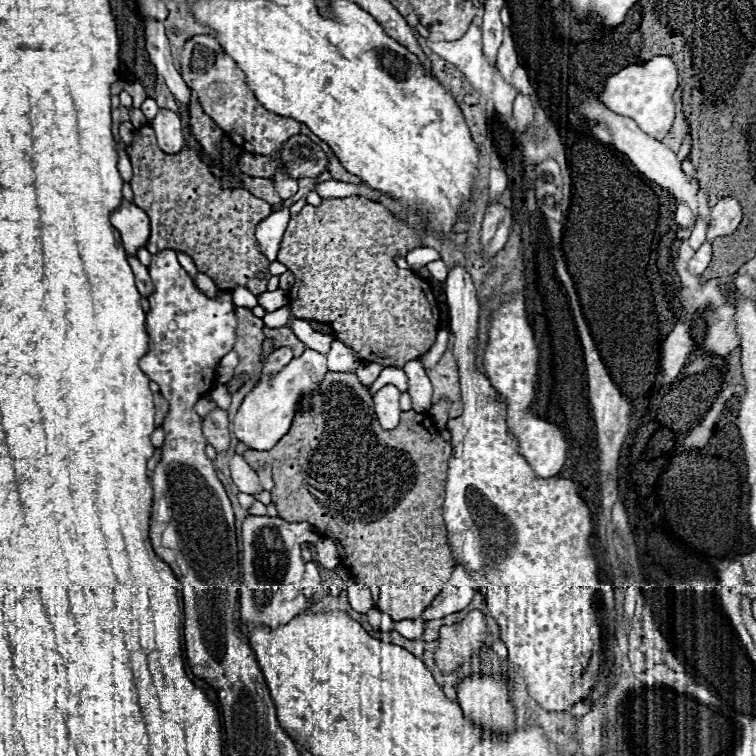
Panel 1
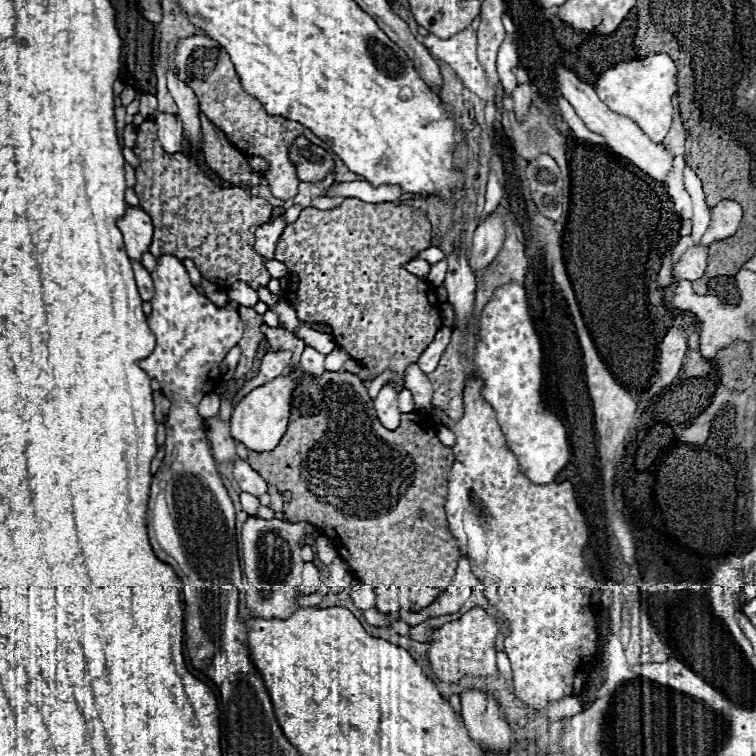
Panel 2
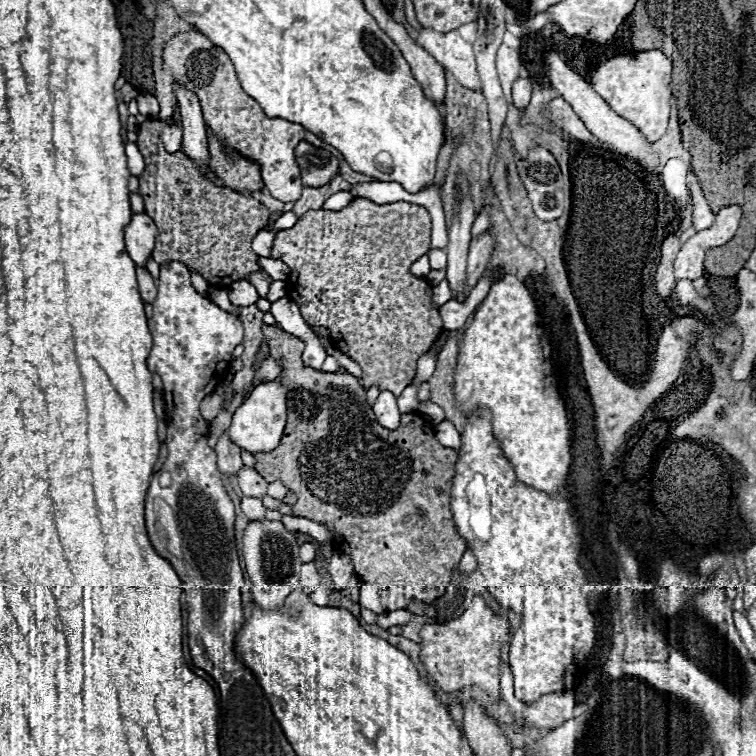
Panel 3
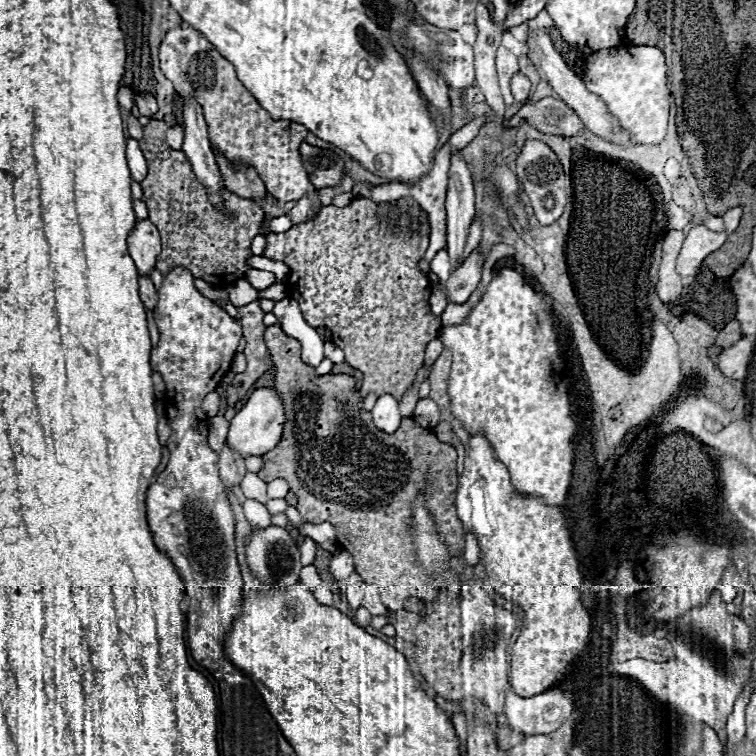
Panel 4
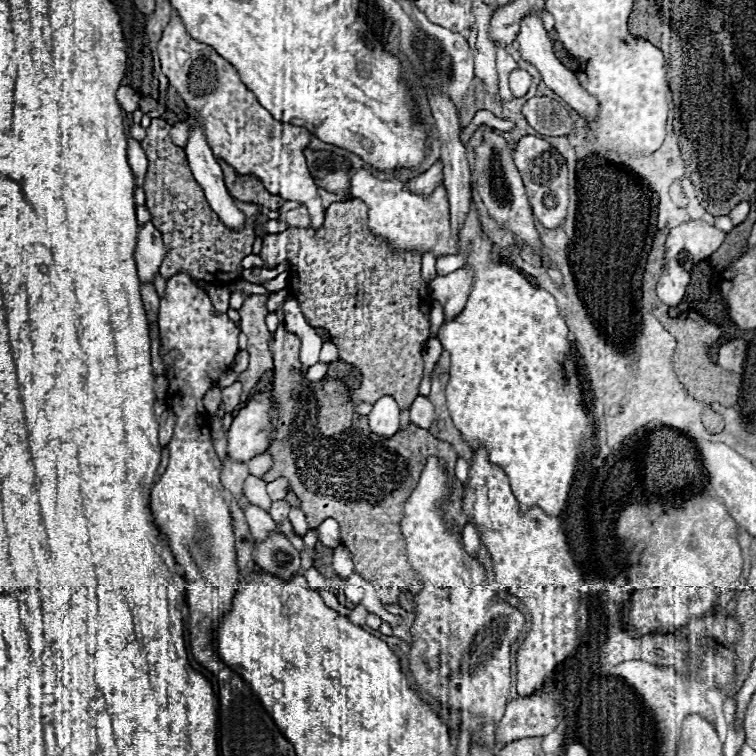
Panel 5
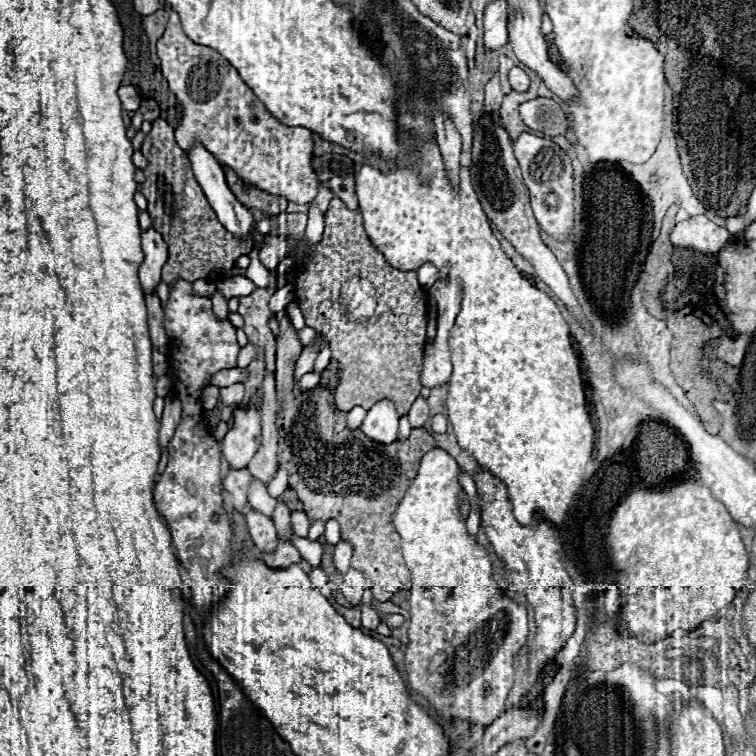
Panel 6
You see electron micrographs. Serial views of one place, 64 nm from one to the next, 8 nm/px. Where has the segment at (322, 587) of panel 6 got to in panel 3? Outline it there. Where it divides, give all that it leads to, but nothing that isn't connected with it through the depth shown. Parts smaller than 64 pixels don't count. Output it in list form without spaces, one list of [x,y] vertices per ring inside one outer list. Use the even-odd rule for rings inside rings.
[[[308,562],[308,564],[302,564],[302,572],[300,572],[300,590],[302,592],[306,592],[306,594],[310,594],[312,590],[316,590],[320,586],[320,576],[318,576],[318,572],[316,572],[316,568],[314,568],[314,564],[312,562]]]

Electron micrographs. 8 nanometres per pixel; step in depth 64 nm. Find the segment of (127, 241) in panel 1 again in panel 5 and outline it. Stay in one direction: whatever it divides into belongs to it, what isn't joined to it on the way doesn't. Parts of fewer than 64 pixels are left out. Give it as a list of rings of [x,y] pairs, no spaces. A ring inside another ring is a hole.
[[[148,222],[138,232],[138,244],[136,244],[136,264],[138,264],[138,276],[142,284],[150,284],[154,276],[160,270],[160,264],[164,260],[164,242],[160,232]]]

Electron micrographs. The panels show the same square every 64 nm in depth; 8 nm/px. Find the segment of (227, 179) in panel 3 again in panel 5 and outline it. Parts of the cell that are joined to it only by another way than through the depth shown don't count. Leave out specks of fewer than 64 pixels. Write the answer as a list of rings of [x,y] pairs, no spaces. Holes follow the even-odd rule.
[[[220,160],[220,166],[222,166],[222,172],[224,172],[226,186],[228,186],[230,194],[236,200],[240,200],[240,202],[254,202],[256,206],[266,206],[270,210],[278,210],[284,204],[284,200],[280,196],[272,196],[270,192],[266,192],[262,188],[262,184],[254,176],[240,176],[224,160]]]

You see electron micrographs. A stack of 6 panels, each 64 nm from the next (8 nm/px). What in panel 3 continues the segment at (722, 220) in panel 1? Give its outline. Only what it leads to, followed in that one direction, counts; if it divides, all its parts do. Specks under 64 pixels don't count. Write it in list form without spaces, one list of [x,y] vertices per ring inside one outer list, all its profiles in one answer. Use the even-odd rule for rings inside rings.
[[[726,206],[716,214],[716,226],[708,228],[708,230],[700,230],[696,232],[678,252],[678,258],[674,262],[674,272],[676,278],[696,278],[702,274],[702,262],[704,262],[704,254],[710,248],[716,248],[720,244],[724,244],[728,240],[728,236],[732,236],[738,228],[742,216],[742,208],[740,206]]]

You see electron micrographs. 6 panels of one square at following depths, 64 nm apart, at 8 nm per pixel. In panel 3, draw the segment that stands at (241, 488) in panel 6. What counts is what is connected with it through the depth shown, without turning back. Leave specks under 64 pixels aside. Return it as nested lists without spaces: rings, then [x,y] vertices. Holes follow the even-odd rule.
[[[224,432],[220,438],[218,438],[218,444],[216,444],[216,454],[218,454],[218,470],[230,478],[230,476],[236,476],[240,470],[242,470],[242,460],[240,460],[240,448],[236,444],[230,442],[228,434]]]

